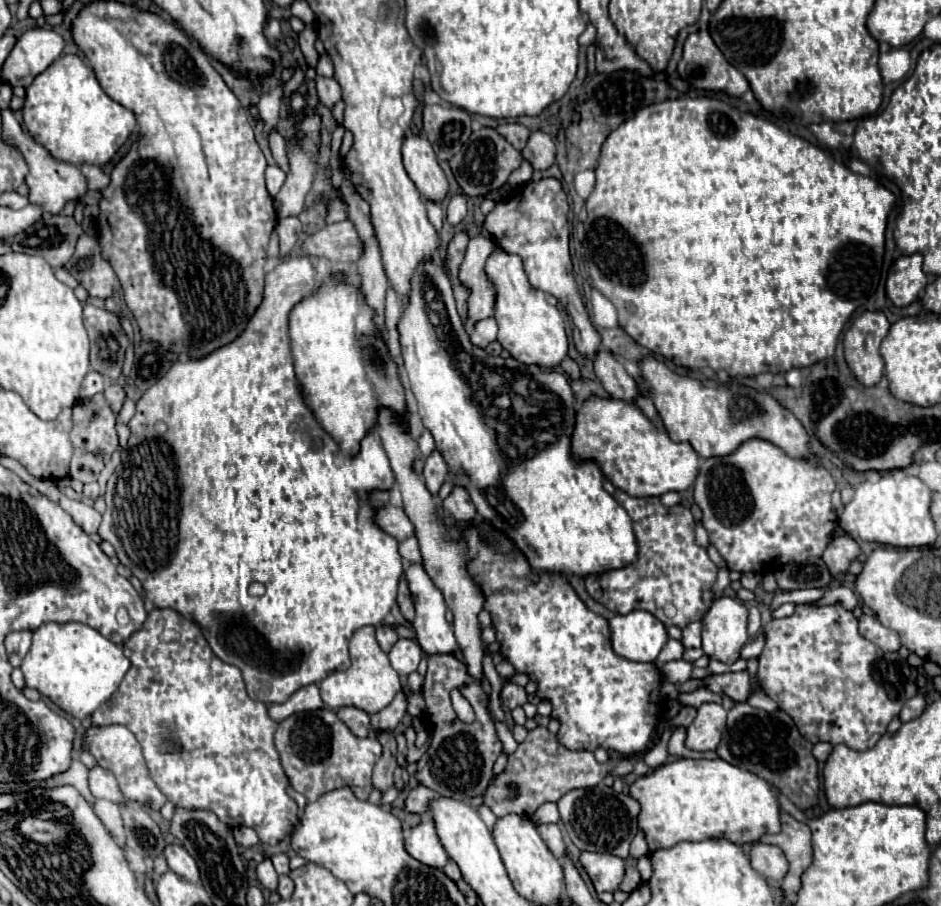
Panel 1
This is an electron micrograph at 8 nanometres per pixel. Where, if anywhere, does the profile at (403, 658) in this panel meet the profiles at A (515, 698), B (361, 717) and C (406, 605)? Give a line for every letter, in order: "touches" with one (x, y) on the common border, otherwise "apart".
A: apart
B: apart
C: apart

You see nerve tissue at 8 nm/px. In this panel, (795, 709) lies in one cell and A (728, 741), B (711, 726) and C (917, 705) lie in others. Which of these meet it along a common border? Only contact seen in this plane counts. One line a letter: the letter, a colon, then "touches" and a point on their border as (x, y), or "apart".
A: touches (796, 726)
B: apart
C: touches (906, 701)

